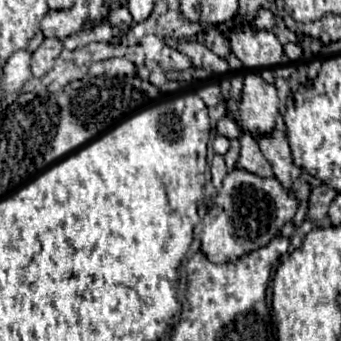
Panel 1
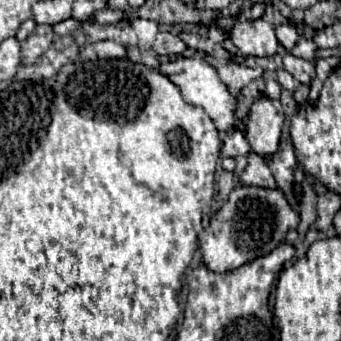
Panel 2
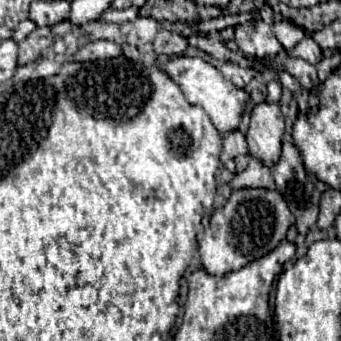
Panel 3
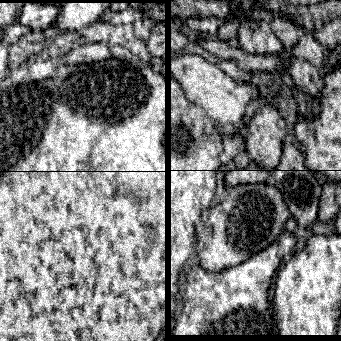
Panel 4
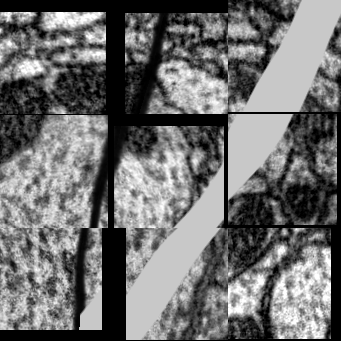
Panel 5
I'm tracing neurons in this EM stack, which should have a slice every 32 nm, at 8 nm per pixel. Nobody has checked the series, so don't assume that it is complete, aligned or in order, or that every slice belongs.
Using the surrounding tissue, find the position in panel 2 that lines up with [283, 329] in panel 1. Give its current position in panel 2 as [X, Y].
[285, 334]

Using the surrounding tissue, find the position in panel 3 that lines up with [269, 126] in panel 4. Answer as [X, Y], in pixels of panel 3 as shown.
[269, 127]

